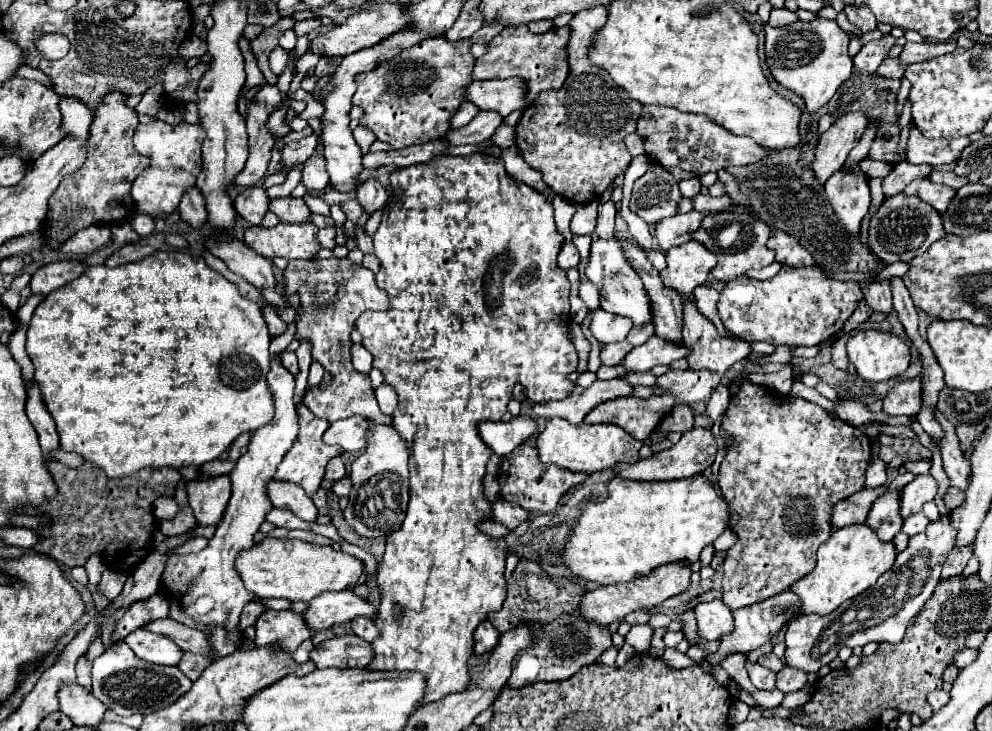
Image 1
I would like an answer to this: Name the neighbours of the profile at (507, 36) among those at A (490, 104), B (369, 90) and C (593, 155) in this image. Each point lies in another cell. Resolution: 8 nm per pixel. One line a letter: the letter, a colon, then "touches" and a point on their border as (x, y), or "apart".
A: touches (508, 77)
B: touches (472, 69)
C: touches (568, 66)

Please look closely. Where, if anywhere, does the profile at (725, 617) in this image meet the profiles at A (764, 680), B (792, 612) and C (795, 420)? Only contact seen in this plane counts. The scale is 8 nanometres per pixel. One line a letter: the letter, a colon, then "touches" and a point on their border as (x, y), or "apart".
A: apart
B: touches (734, 627)
C: touches (726, 605)

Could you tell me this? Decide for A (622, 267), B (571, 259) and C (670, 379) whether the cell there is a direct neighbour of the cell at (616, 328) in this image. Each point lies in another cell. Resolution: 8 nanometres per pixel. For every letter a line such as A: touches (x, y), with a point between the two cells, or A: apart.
A: touches (618, 314)
B: apart
C: apart

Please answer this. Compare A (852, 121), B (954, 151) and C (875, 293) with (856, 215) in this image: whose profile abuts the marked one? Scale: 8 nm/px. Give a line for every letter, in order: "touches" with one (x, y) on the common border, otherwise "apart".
A: touches (832, 174)
B: apart
C: apart

